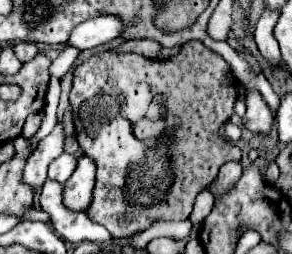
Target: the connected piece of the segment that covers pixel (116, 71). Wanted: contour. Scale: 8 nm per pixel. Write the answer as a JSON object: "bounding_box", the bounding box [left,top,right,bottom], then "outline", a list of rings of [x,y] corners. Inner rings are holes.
{"bounding_box":[70,40,240,237],"outline":[[[197,40],[188,41],[182,45],[180,53],[166,61],[150,61],[148,57],[132,57],[130,53],[118,55],[116,51],[102,51],[98,55],[92,55],[82,65],[78,65],[74,69],[74,83],[70,91],[70,105],[74,113],[76,137],[78,137],[78,143],[82,141],[80,143],[82,151],[88,157],[92,157],[98,165],[92,203],[86,211],[88,217],[104,225],[112,237],[128,237],[128,235],[140,233],[148,229],[154,221],[160,221],[160,219],[164,221],[188,219],[192,213],[196,195],[216,179],[218,169],[226,161],[240,161],[240,149],[234,143],[224,141],[218,133],[220,127],[234,115],[234,101],[236,101],[236,79],[228,63],[220,55],[208,51]],[[158,95],[168,95],[164,99],[168,105],[158,105]],[[152,107],[156,107],[160,115],[176,115],[176,111],[188,111],[188,155],[176,155],[176,183],[172,183],[172,195],[168,195],[168,199],[152,199],[152,195],[144,195],[144,199],[140,199],[140,195],[132,195],[132,191],[124,187],[124,171],[128,163],[136,159],[136,151],[140,151],[140,143],[132,145],[132,155],[126,155],[124,153],[124,131],[130,125],[116,125],[116,129],[106,131],[106,133],[104,133],[104,127],[98,125],[98,117],[136,117],[138,119],[138,117],[144,117],[146,109],[152,109]]]}

